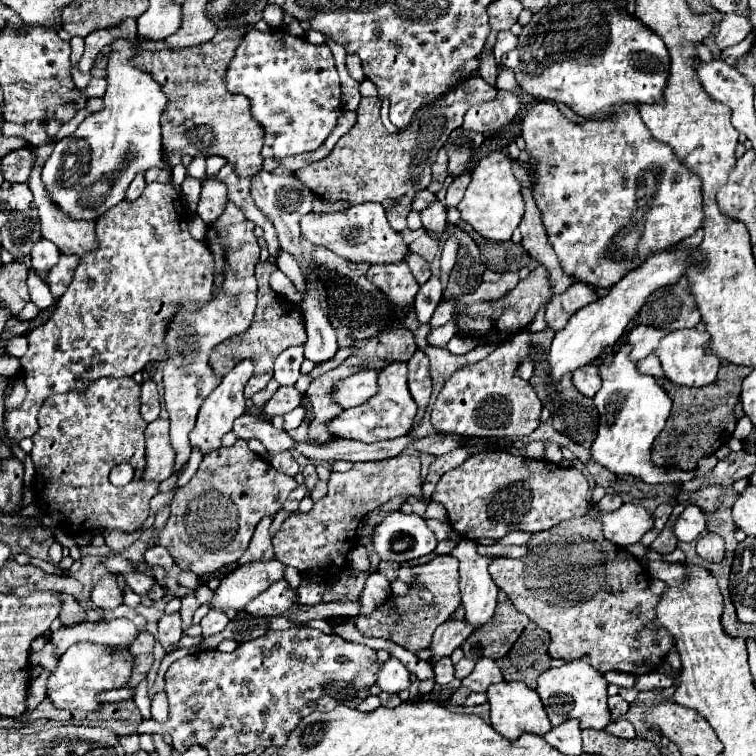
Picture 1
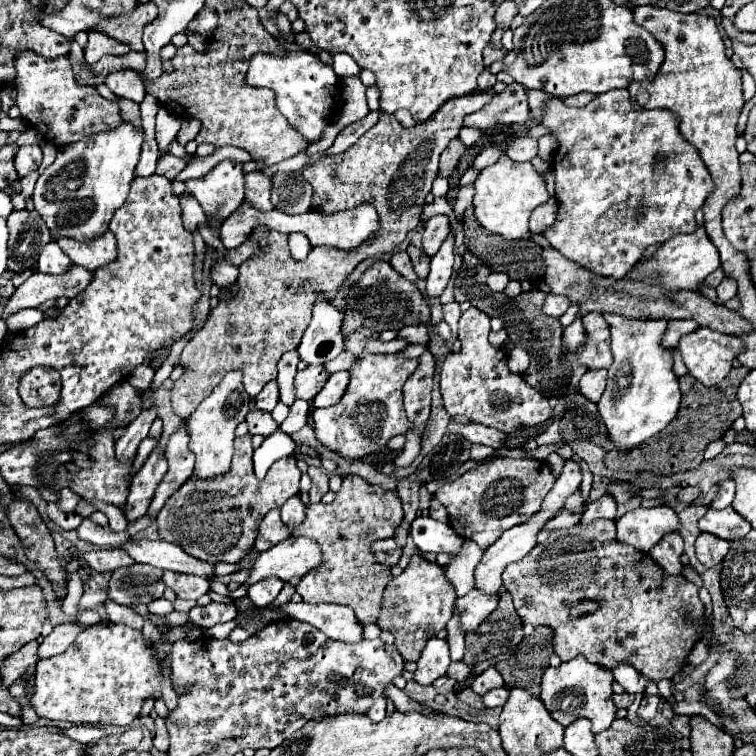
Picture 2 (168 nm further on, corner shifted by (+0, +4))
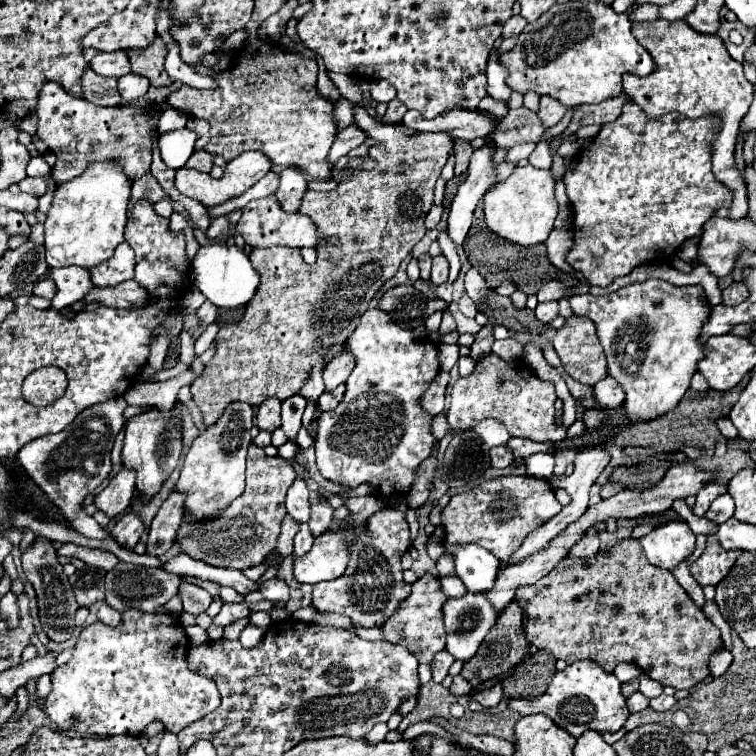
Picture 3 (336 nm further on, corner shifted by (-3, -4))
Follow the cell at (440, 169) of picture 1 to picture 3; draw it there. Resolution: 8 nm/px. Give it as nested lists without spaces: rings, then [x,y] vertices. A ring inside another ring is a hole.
[[[456,139],[454,143],[454,157],[456,157],[456,165],[454,165],[454,173],[462,175],[468,169],[468,159],[472,155],[472,147],[468,141]]]

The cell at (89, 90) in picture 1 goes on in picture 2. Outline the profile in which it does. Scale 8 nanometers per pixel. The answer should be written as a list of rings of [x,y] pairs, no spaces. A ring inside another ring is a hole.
[[[117,71],[111,73],[105,81],[105,85],[119,97],[123,99],[131,99],[135,103],[141,103],[145,97],[145,87],[143,87],[143,79],[137,71]]]

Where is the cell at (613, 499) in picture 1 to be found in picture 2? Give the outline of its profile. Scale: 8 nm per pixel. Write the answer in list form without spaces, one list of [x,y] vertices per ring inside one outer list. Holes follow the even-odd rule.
[[[605,495],[599,501],[593,501],[593,503],[587,505],[581,523],[583,525],[589,525],[589,523],[593,523],[597,519],[613,519],[615,517],[615,511],[617,511],[615,499],[611,495]]]

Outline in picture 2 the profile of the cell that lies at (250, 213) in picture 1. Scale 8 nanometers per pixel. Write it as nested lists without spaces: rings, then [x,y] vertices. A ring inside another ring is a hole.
[[[253,171],[245,175],[245,201],[249,201],[255,209],[271,211],[271,177],[265,173]]]

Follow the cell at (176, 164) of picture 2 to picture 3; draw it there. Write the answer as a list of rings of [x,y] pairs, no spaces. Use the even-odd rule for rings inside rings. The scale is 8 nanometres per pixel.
[[[196,151],[196,153],[192,153],[192,157],[184,165],[184,169],[196,169],[196,171],[208,173],[212,169],[212,155],[206,151]]]

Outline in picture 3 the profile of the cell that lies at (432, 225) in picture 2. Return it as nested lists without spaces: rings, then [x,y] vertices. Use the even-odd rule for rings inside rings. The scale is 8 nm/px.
[[[436,255],[432,257],[432,277],[430,283],[432,285],[440,285],[448,279],[448,261],[444,255]]]

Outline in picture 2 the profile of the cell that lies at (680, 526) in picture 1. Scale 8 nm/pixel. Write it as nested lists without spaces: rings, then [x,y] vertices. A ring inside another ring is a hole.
[[[725,507],[721,511],[709,509],[707,515],[699,521],[699,529],[725,541],[735,541],[743,539],[751,531],[751,523],[745,521],[733,507]]]

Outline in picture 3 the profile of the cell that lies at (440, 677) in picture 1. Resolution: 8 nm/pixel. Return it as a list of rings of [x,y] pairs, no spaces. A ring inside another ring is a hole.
[[[446,649],[438,651],[432,661],[432,681],[442,683],[442,679],[448,675],[448,669],[452,663],[454,663],[454,657],[450,653],[446,653]]]

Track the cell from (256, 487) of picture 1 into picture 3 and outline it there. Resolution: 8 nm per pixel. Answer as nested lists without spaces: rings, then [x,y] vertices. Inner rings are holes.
[[[250,443],[246,457],[246,491],[212,519],[194,519],[190,513],[184,513],[176,543],[192,559],[200,559],[214,567],[246,569],[260,565],[276,545],[278,529],[286,515],[284,497],[294,479],[296,471],[290,461],[266,457],[256,443]]]

